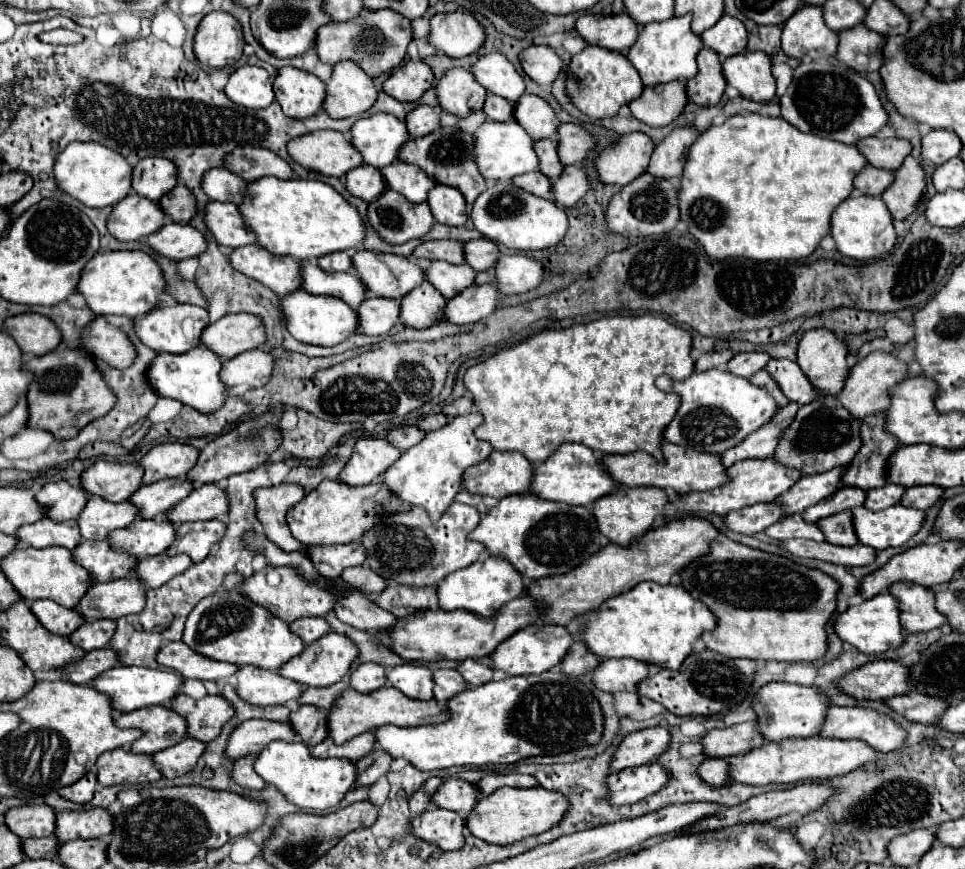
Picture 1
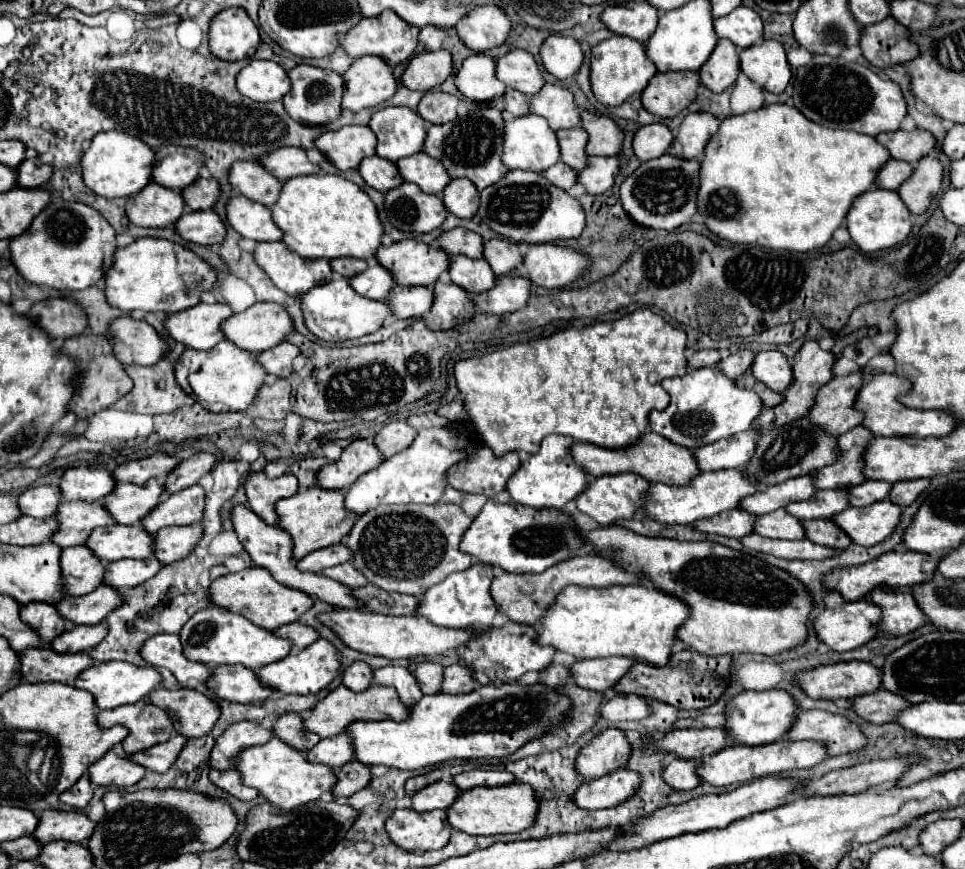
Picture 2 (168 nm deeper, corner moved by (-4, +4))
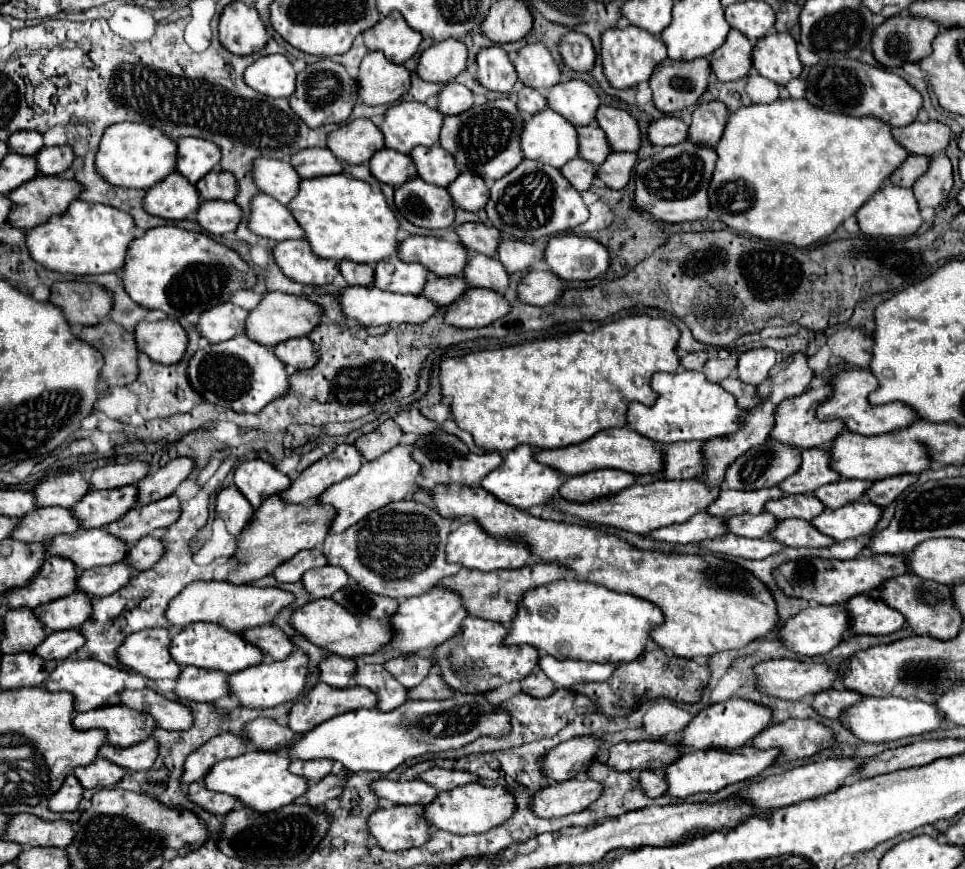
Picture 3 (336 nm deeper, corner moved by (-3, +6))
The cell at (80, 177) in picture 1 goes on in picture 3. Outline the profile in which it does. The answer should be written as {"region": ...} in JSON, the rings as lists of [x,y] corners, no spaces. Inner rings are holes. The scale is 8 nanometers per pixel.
{"region":[[[116,123],[104,131],[98,155],[96,155],[96,167],[98,173],[112,185],[132,187],[132,189],[150,189],[152,185],[160,183],[168,173],[174,173],[176,169],[176,141],[168,139],[162,129],[144,125],[144,123]]]}

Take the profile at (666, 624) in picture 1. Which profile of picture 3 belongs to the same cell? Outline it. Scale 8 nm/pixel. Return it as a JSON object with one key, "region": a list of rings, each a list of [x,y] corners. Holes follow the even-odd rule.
{"region":[[[562,579],[526,591],[512,623],[508,625],[506,645],[532,645],[540,653],[556,659],[578,661],[634,661],[646,651],[650,629],[662,623],[662,611],[646,599],[610,591],[596,583]]]}

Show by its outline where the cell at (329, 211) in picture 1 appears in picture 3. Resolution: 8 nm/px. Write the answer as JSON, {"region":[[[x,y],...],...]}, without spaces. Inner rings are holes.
{"region":[[[326,175],[304,179],[300,193],[290,201],[294,219],[306,233],[312,251],[324,259],[348,259],[356,263],[378,263],[384,257],[398,253],[398,229],[400,223],[386,203],[382,191],[372,189],[366,181],[350,175]]]}

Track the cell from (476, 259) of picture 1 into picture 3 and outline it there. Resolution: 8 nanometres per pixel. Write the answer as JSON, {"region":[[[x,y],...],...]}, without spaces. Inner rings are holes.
{"region":[[[502,241],[498,249],[498,259],[508,269],[508,273],[524,271],[532,267],[534,263],[540,263],[544,259],[544,249],[538,249],[524,241]]]}

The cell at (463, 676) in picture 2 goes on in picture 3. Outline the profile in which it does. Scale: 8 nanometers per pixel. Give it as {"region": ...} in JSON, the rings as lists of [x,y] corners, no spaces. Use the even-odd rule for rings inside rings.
{"region":[[[432,671],[420,685],[408,689],[408,699],[448,699],[452,689],[442,681],[442,677]]]}

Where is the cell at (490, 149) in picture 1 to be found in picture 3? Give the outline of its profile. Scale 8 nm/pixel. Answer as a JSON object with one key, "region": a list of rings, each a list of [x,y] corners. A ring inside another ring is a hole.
{"region":[[[552,109],[532,115],[520,139],[526,159],[562,167],[578,157],[578,131]]]}

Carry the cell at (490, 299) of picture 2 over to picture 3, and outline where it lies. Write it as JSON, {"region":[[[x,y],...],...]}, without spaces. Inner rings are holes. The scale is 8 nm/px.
{"region":[[[530,271],[518,287],[520,301],[528,305],[556,303],[562,295],[564,283],[552,271]]]}

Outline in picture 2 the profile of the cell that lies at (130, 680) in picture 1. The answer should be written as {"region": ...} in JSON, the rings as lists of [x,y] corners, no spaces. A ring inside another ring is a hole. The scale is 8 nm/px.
{"region":[[[99,663],[99,665],[85,669],[75,679],[75,687],[93,693],[99,709],[115,709],[119,705],[143,701],[159,685],[161,685],[161,673],[155,667],[133,667],[129,663]]]}

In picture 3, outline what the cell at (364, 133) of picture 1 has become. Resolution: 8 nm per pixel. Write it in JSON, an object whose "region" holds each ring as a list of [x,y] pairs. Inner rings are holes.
{"region":[[[400,101],[388,107],[380,131],[386,137],[386,147],[400,153],[410,153],[418,145],[432,147],[440,139],[444,115],[430,109],[426,103]]]}

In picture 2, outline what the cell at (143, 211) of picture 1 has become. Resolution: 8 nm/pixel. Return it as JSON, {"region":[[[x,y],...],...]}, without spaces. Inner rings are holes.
{"region":[[[149,183],[125,205],[129,223],[137,227],[169,227],[185,209],[185,201],[179,191]]]}

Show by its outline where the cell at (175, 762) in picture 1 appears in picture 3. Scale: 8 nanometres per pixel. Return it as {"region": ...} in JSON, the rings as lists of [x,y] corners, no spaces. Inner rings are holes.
{"region":[[[148,737],[146,741],[140,741],[132,747],[126,747],[126,749],[104,743],[100,747],[98,755],[106,757],[108,761],[120,765],[126,771],[144,771],[144,769],[150,769],[152,763],[156,761],[158,745],[156,745],[156,739],[152,739],[152,737]]]}

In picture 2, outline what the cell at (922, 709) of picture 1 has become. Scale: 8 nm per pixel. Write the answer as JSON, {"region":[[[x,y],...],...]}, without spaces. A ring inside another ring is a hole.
{"region":[[[879,689],[871,695],[859,695],[853,699],[853,709],[857,715],[871,723],[889,723],[897,719],[903,709],[909,709],[909,701],[893,695],[893,691]]]}

